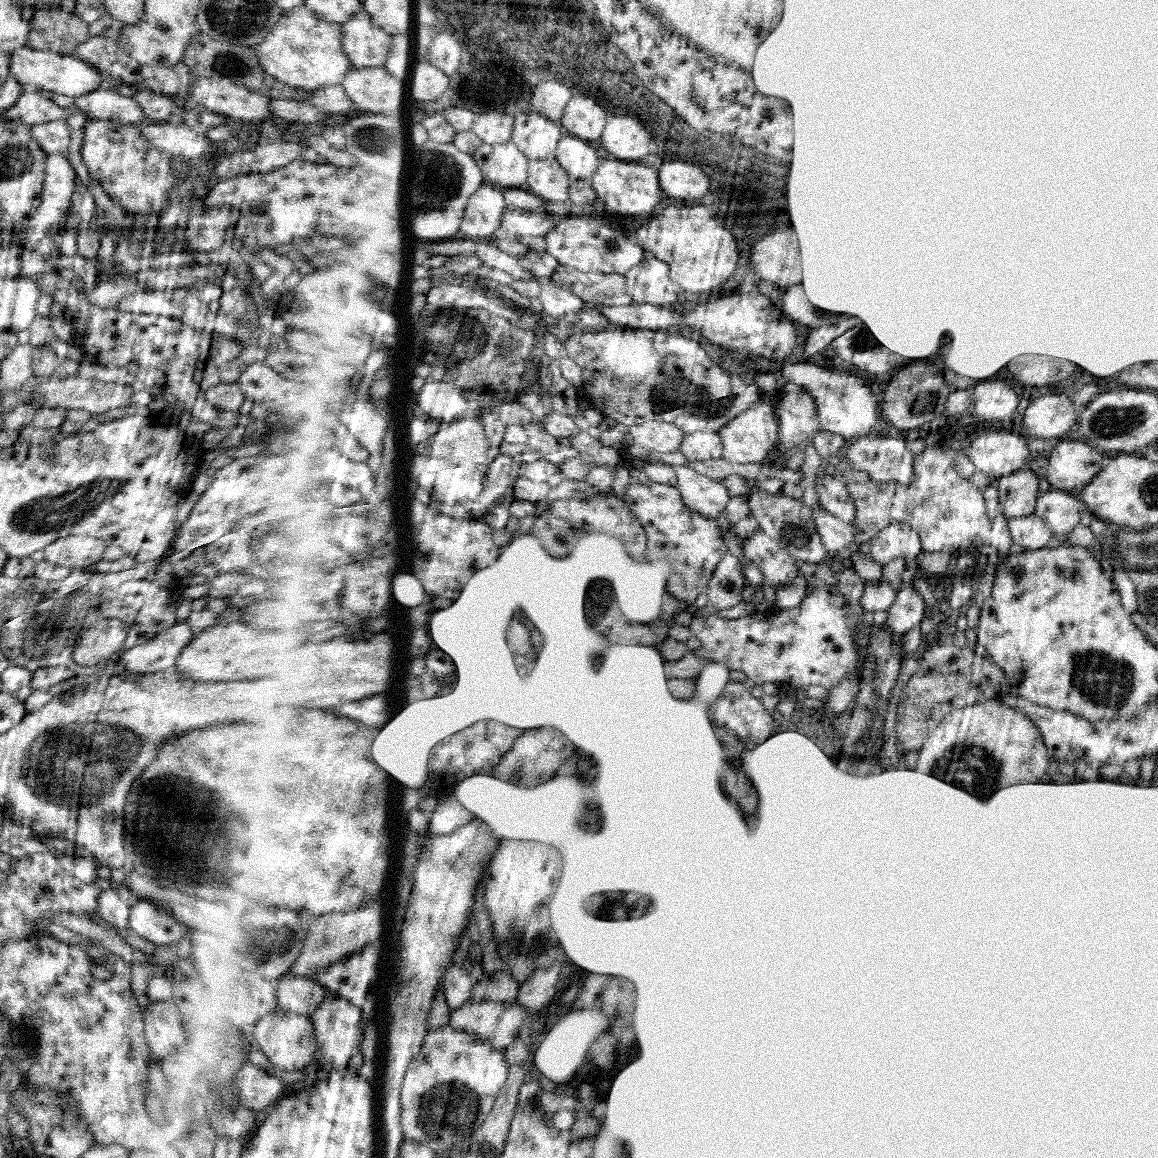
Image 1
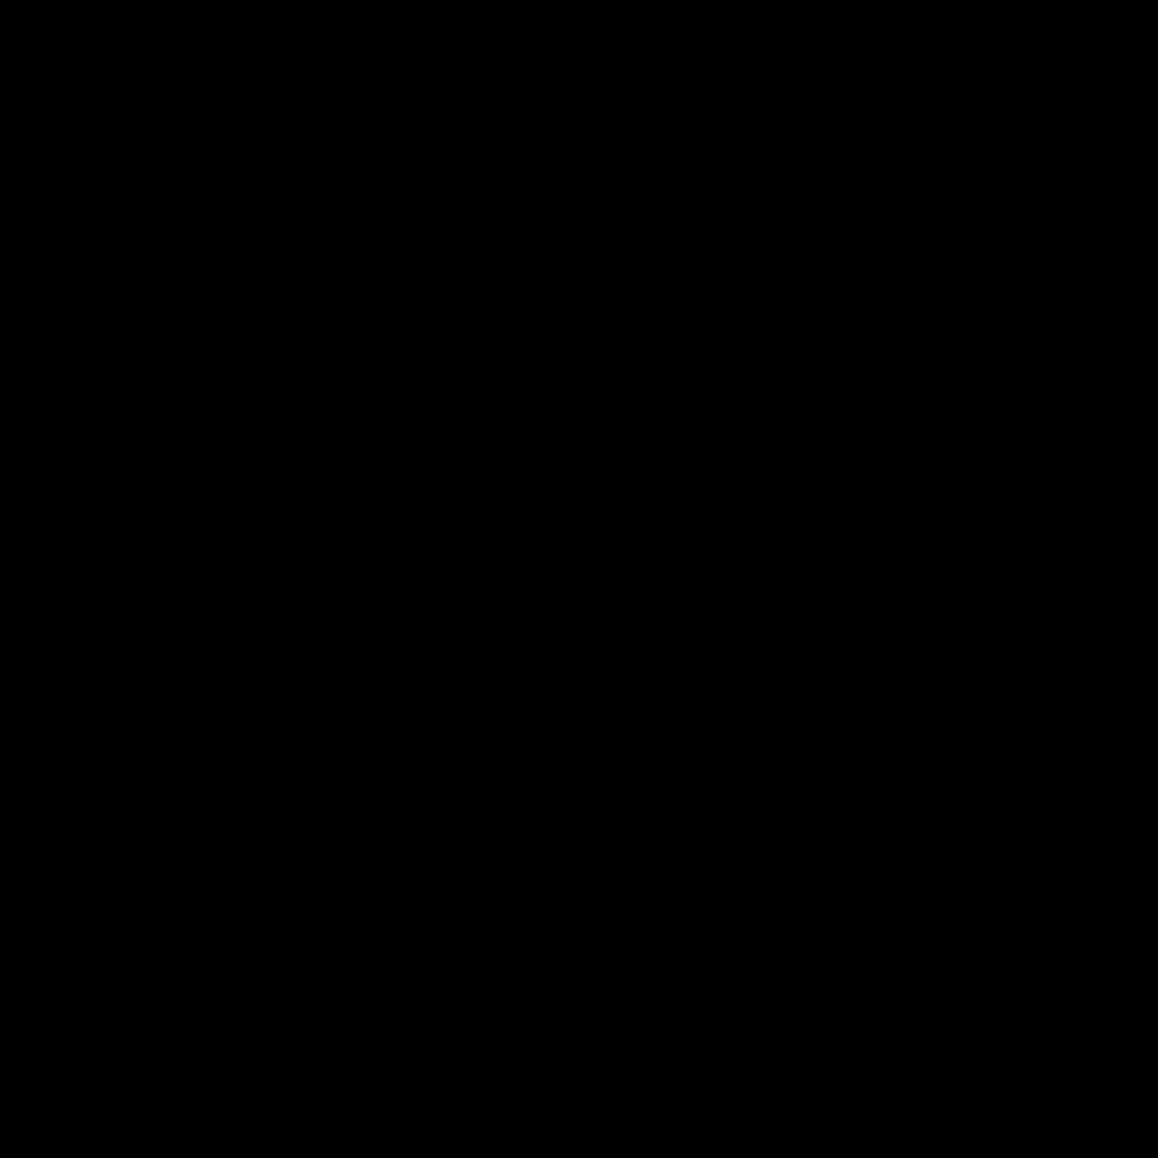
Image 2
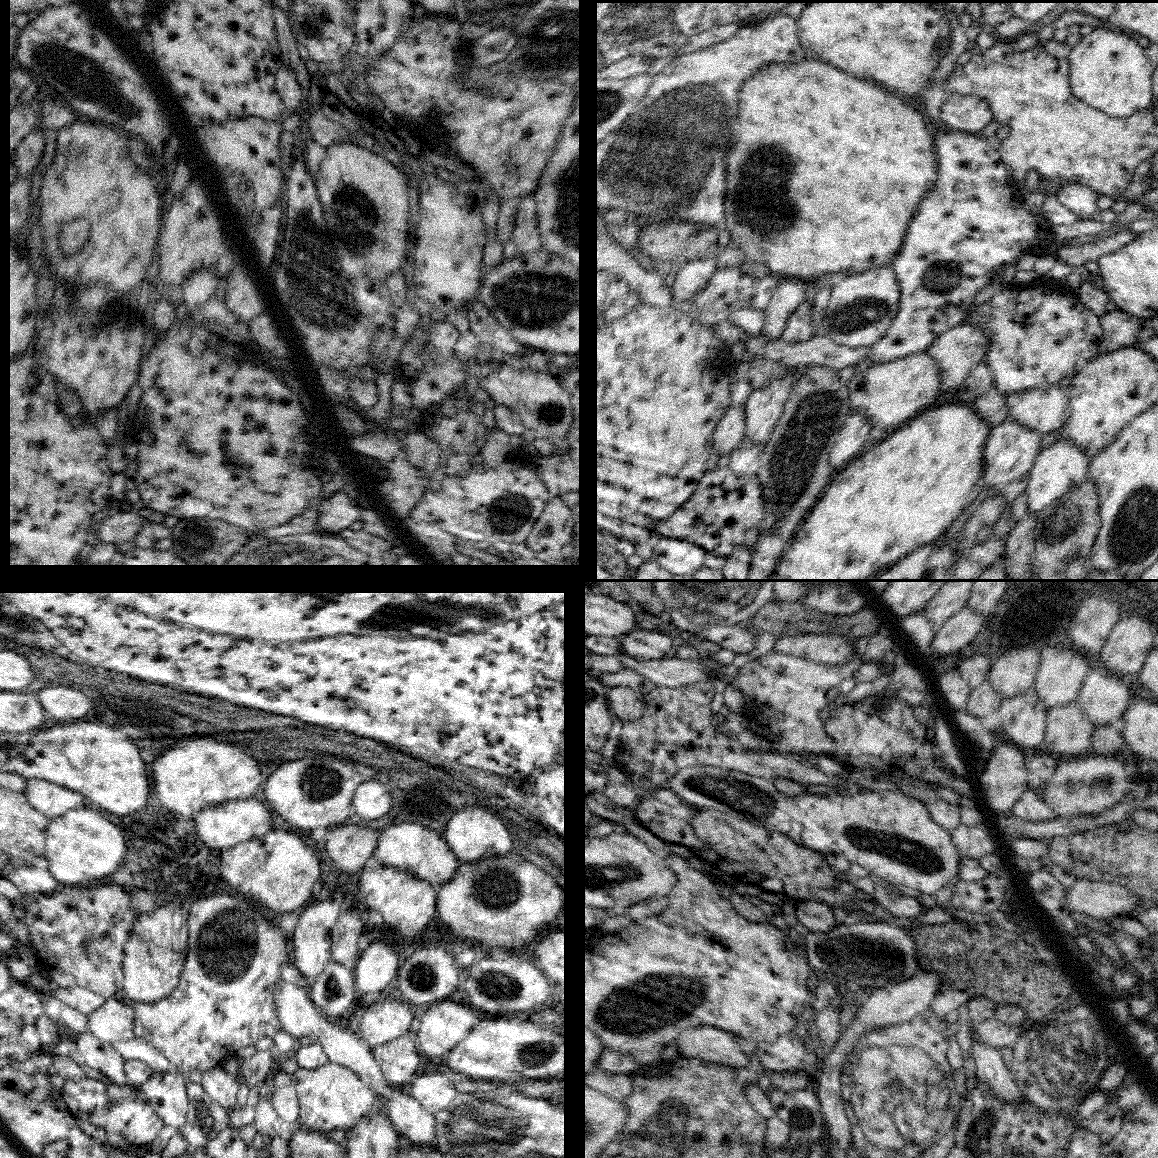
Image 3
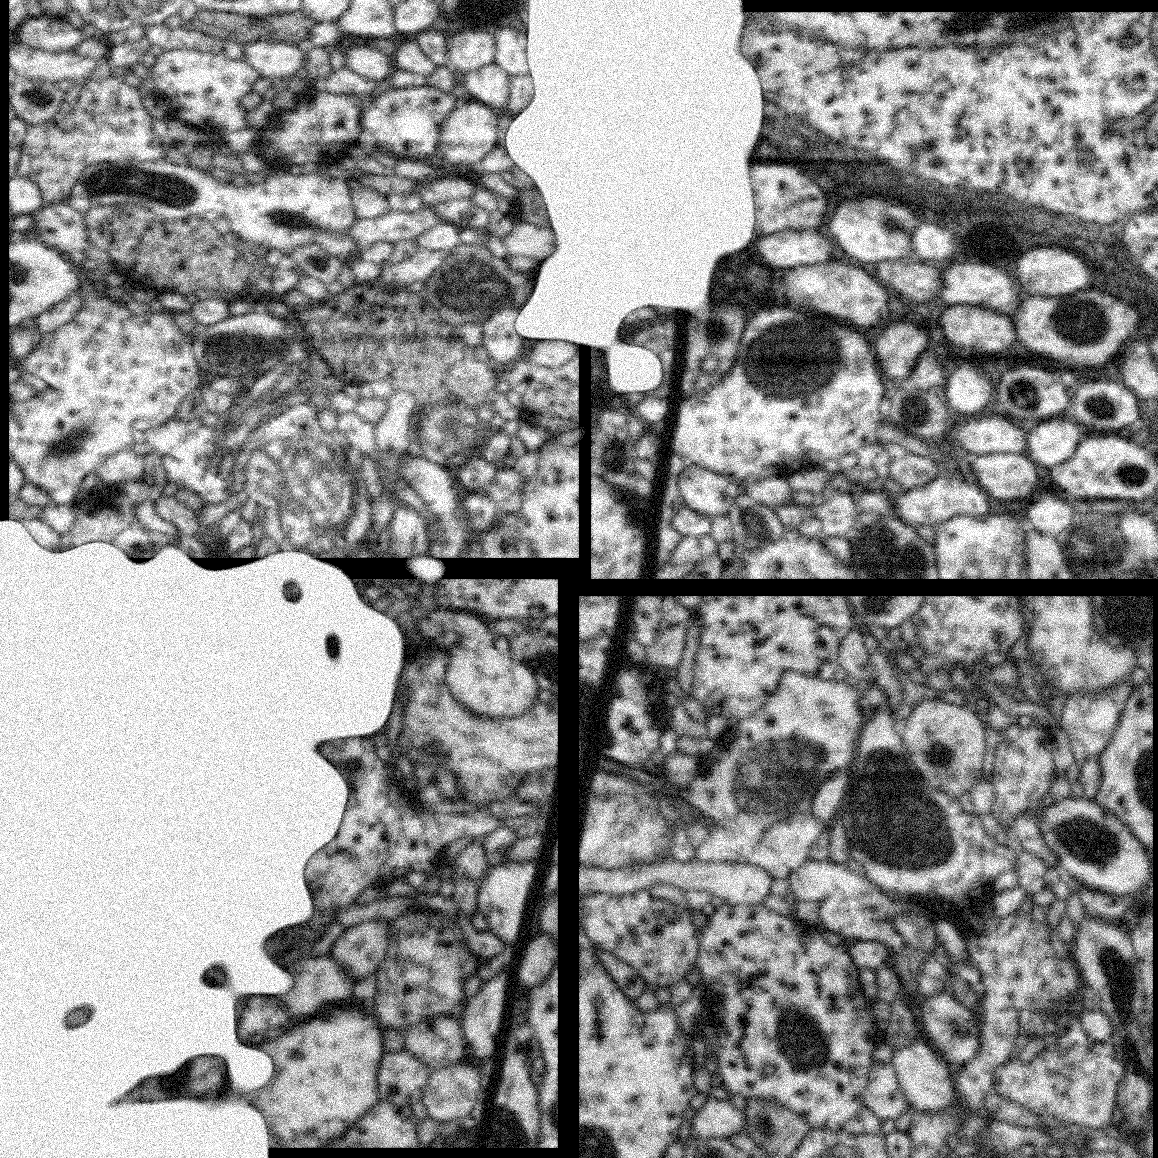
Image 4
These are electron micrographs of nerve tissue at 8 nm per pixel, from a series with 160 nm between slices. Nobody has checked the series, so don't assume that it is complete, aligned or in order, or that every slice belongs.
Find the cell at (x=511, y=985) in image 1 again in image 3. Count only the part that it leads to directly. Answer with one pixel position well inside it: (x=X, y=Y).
(x=1122, y=328)

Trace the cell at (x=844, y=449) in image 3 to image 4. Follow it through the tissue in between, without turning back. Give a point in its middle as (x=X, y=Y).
(x=262, y=1014)

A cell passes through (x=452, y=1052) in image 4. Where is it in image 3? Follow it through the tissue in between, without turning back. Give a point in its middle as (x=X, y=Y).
(x=1047, y=409)

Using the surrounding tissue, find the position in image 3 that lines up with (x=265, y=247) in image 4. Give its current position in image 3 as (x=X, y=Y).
(x=845, y=849)

